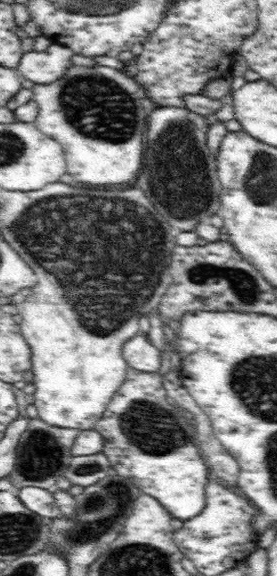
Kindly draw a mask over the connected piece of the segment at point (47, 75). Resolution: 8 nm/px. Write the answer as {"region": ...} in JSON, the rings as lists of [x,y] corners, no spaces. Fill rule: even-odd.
{"region":[[[52,43],[47,47],[45,51],[28,51],[22,55],[16,71],[21,75],[22,79],[30,79],[35,84],[54,84],[54,81],[60,79],[60,77],[66,74],[66,69],[72,67],[72,57],[74,52],[66,45],[60,45],[59,43]]]}

